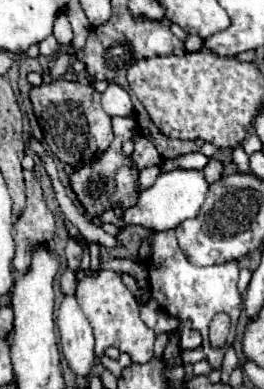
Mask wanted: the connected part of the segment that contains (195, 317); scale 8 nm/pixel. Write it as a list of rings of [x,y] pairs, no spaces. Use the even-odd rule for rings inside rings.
[[[164,230],[164,232],[150,232],[146,238],[142,238],[142,242],[150,242],[152,244],[152,256],[148,262],[148,278],[150,278],[150,290],[152,294],[156,294],[156,300],[160,304],[160,308],[182,320],[182,322],[192,322],[194,330],[198,330],[204,338],[202,348],[206,352],[206,360],[210,362],[212,368],[220,368],[222,358],[226,348],[234,342],[234,330],[236,330],[236,322],[238,316],[242,312],[242,296],[236,290],[236,282],[238,282],[238,260],[228,260],[224,264],[214,264],[214,266],[194,266],[188,256],[182,252],[182,248],[178,246],[176,234],[174,230]],[[216,314],[228,314],[232,320],[232,328],[228,334],[228,342],[222,348],[212,348],[210,340],[208,340],[208,324]]]

